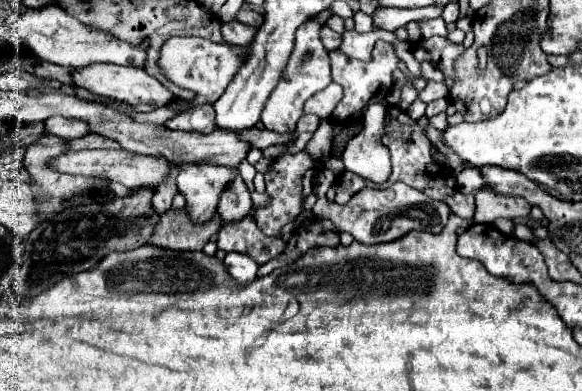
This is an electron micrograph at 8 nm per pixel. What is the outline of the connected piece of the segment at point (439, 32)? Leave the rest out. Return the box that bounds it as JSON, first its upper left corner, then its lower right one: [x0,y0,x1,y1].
[419,17,447,39]

